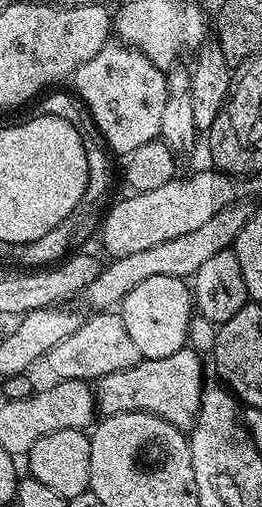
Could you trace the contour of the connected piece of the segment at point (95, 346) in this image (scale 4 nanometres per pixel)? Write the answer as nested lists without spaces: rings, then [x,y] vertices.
[[[99,310],[88,315],[69,338],[61,338],[53,350],[45,357],[45,365],[52,372],[52,377],[60,380],[86,380],[94,382],[105,374],[114,374],[117,370],[129,370],[140,360],[137,346],[133,338],[129,338],[129,330],[125,330],[122,315],[115,310]]]

